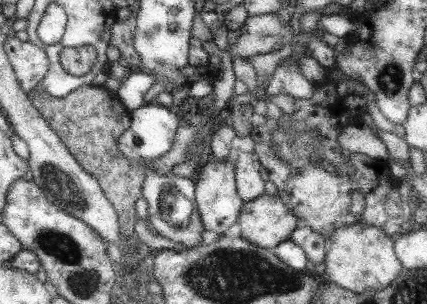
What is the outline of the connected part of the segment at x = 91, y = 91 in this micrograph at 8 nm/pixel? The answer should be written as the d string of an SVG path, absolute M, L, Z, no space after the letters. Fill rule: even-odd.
M93 85L79 86L62 99L56 99L36 88L29 94L29 99L32 107L37 109L40 117L57 134L81 169L97 180L103 195L116 213L119 239L127 241L129 237L134 237L137 217L133 203L143 196L140 189L145 174L138 163L129 163L116 147L117 137L130 126L127 111L117 103L117 99L109 101L109 93L105 88Z

